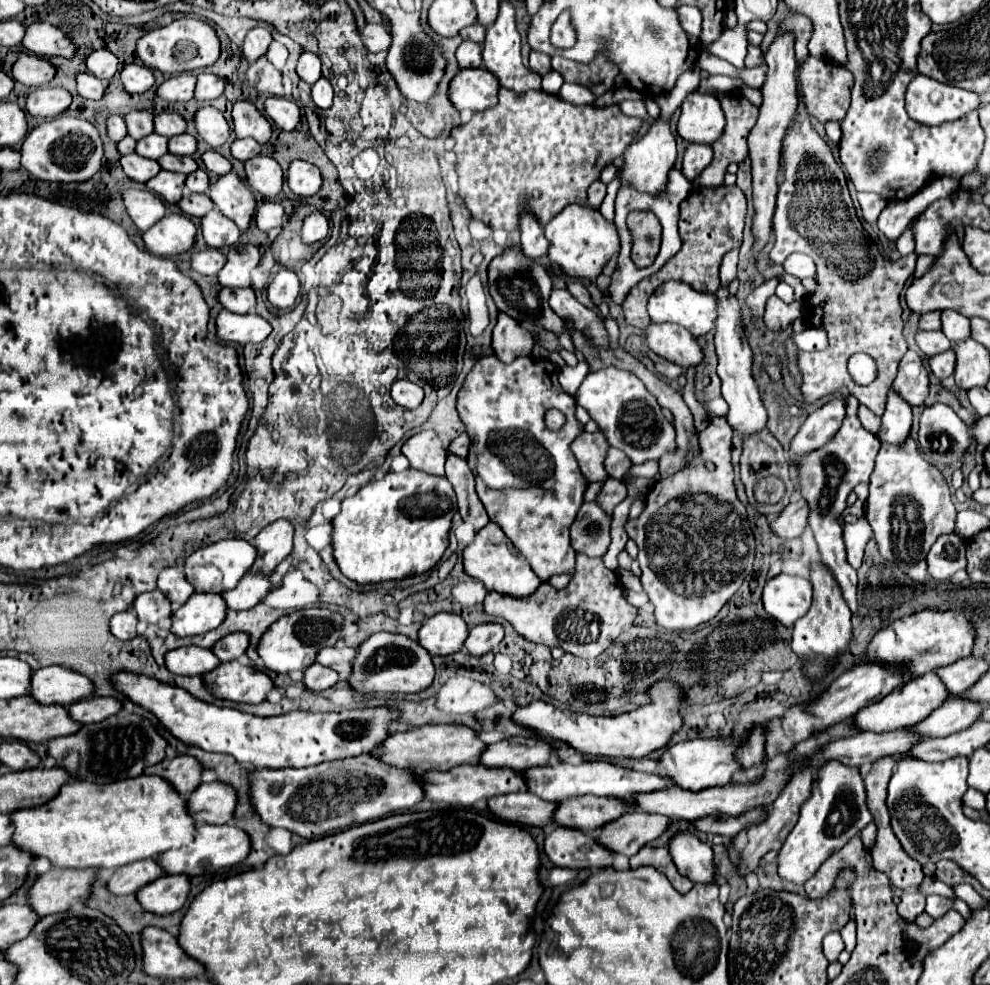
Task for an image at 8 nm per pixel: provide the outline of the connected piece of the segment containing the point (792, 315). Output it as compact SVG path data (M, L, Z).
M772 295L766 303L766 311L764 311L764 323L768 329L778 331L788 327L796 317L802 315L802 303L792 303L786 305L782 299L778 299L776 295Z

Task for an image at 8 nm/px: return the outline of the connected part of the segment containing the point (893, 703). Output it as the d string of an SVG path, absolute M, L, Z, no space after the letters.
M932 671L932 673L926 673L922 677L912 677L910 681L906 681L904 685L896 687L892 693L882 697L880 701L874 701L874 703L862 707L854 715L852 721L862 731L874 731L874 733L896 731L896 729L910 727L910 725L926 719L926 715L930 715L930 711L934 711L934 707L940 707L946 701L946 695L948 695L946 687L942 687L940 679L936 677L936 671Z

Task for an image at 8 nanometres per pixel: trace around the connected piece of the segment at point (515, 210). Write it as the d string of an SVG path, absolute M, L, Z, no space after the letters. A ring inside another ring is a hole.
M498 91L498 105L480 113L464 125L452 129L458 173L458 195L472 213L492 229L516 231L520 229L520 199L526 199L526 211L530 211L542 225L558 215L568 203L586 203L588 185L600 177L606 163L612 163L632 143L640 119L628 117L618 105L596 107L596 105L572 105L558 95L546 91L526 91L522 99L514 99L512 91ZM540 189L540 199L532 199L532 191Z

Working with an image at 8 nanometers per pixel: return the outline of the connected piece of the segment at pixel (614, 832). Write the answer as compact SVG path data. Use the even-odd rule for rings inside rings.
M632 811L630 815L622 815L622 819L606 823L598 835L598 843L604 843L604 847L614 853L632 857L640 847L658 839L668 829L670 821L672 819L666 815Z

